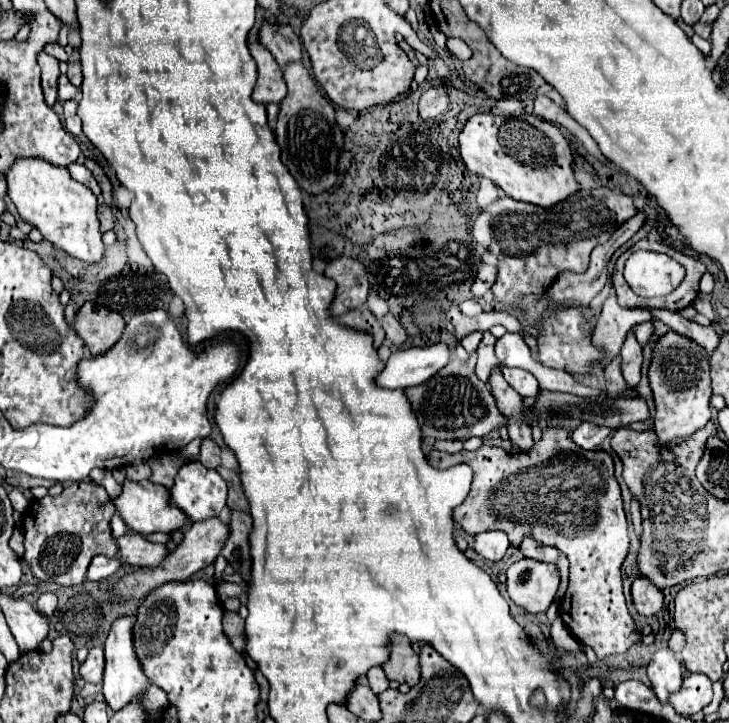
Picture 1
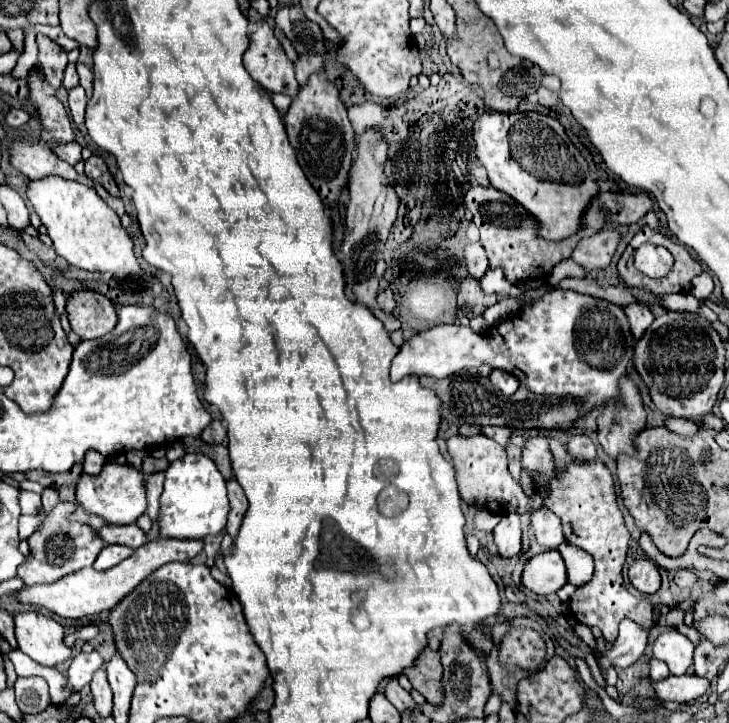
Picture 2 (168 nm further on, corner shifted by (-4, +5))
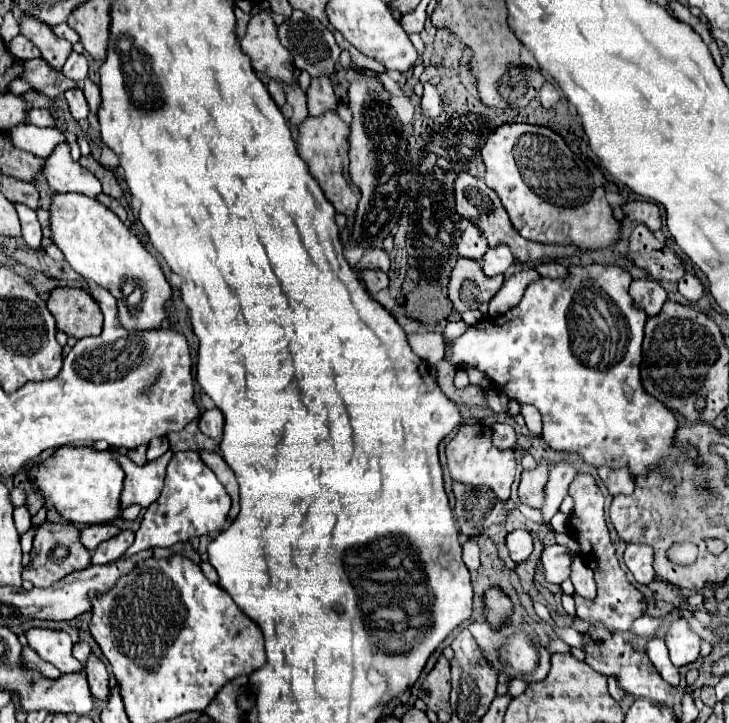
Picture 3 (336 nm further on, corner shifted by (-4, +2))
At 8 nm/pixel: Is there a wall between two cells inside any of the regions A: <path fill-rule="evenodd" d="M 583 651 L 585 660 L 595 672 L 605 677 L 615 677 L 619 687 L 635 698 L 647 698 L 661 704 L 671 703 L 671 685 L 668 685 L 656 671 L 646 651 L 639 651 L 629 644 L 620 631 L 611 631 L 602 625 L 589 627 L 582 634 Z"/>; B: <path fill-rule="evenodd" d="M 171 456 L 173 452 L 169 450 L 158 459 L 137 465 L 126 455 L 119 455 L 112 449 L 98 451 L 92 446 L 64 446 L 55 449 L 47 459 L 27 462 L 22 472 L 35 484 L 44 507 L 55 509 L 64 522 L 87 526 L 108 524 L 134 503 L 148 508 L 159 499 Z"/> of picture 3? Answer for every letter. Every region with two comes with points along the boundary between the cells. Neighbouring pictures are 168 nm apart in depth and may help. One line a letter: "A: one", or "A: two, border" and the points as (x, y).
A: one
B: two, border (113, 452), (124, 473), (118, 499), (119, 506), (122, 509)

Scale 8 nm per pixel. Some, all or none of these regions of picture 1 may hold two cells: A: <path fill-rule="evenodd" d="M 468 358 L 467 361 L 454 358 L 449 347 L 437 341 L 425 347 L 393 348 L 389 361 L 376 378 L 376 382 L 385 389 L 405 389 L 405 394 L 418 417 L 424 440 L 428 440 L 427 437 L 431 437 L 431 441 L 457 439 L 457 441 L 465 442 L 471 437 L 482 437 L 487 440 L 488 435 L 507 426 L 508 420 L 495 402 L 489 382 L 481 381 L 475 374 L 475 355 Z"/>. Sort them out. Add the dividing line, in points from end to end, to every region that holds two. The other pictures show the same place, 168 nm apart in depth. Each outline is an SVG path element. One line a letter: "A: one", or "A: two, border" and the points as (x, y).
A: two, border (454, 358), (424, 382), (404, 388)

